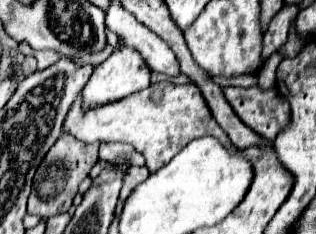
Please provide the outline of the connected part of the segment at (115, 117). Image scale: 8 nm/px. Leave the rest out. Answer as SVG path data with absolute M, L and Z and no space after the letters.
M160 81L142 89L140 93L128 95L124 99L106 105L96 105L90 109L82 109L82 93L78 93L76 101L72 103L64 119L64 133L84 143L96 143L96 141L128 143L138 153L144 155L150 173L164 167L182 147L186 147L192 141L192 135L214 135L230 151L236 151L236 147L228 141L228 135L222 133L220 125L216 125L208 109L204 109L204 101L200 101L200 89L196 89L196 85L190 83L172 85L168 81Z

